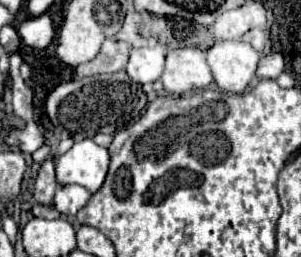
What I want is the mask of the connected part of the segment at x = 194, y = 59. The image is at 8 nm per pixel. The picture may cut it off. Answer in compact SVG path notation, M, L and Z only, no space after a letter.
M185 47L167 53L161 81L169 95L183 95L189 91L207 89L213 83L211 69L207 65L207 51Z

